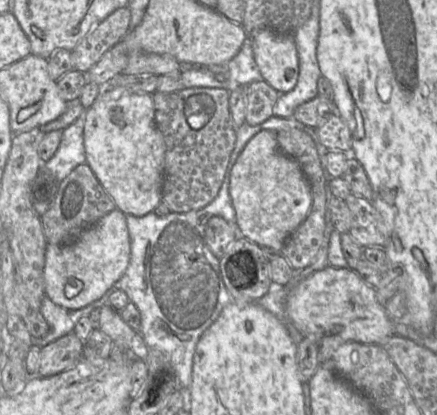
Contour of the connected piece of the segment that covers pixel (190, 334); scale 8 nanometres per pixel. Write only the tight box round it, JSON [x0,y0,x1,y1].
[112,116,318,391]

